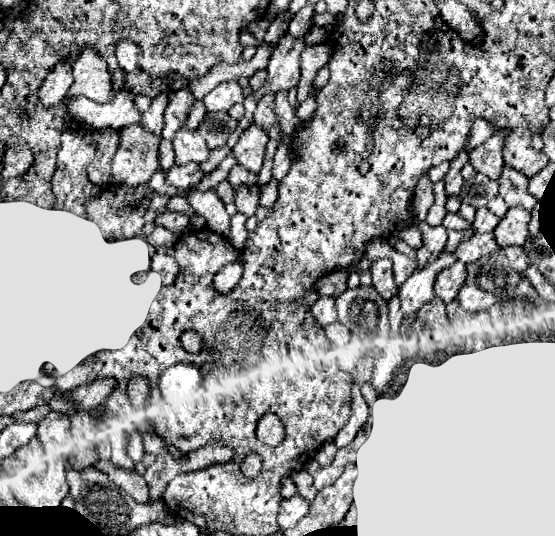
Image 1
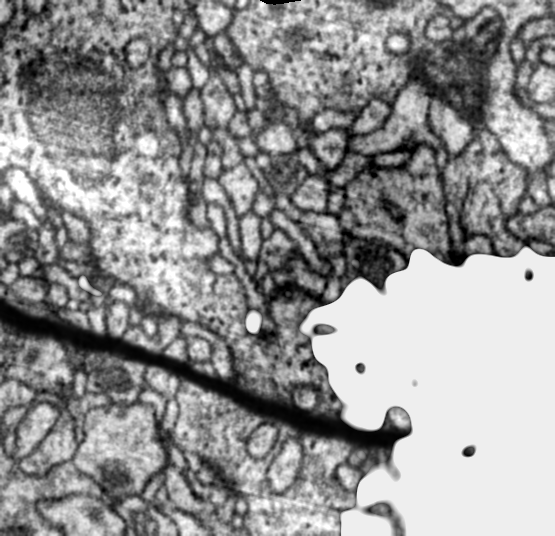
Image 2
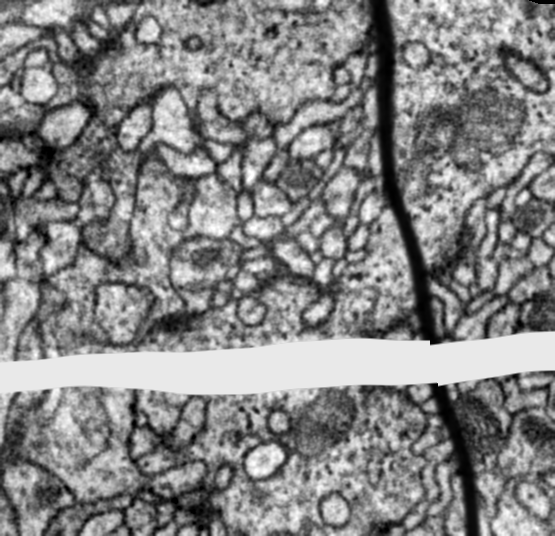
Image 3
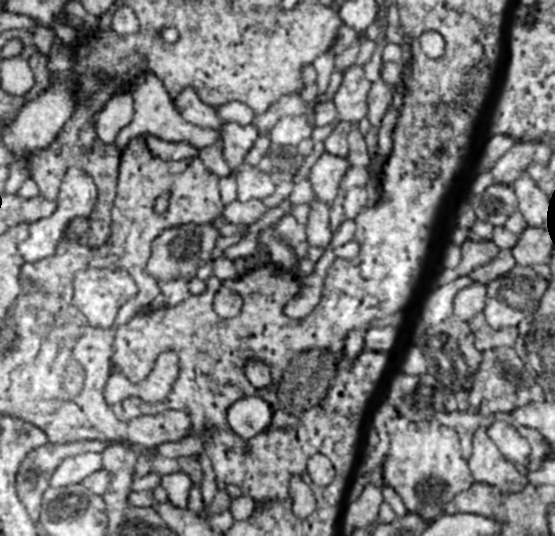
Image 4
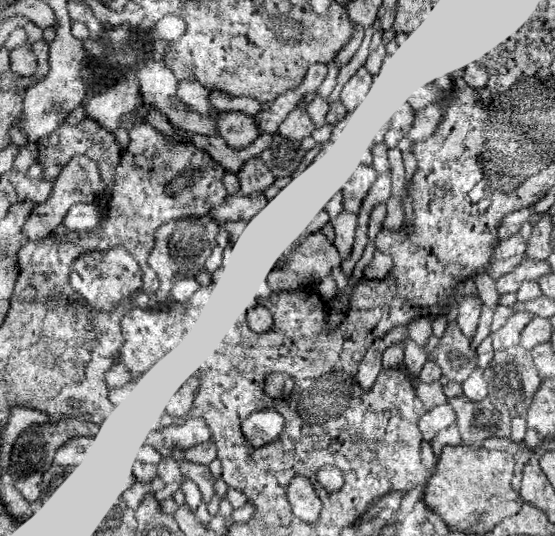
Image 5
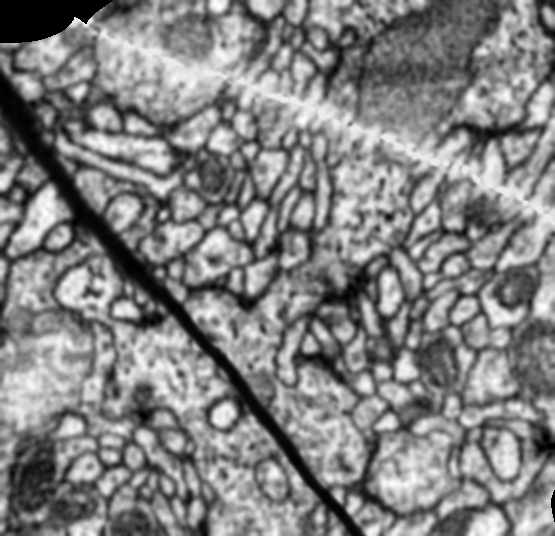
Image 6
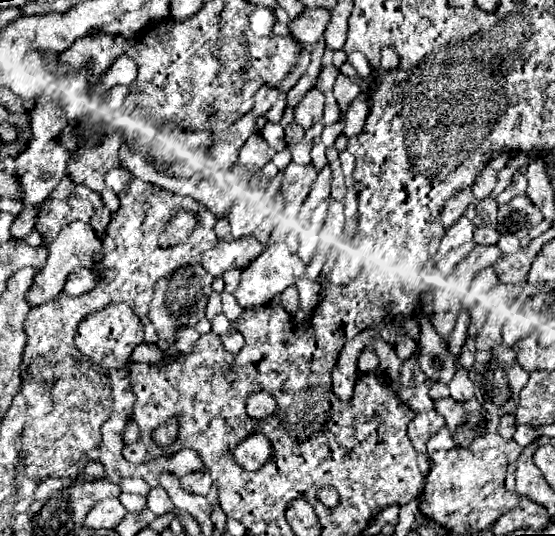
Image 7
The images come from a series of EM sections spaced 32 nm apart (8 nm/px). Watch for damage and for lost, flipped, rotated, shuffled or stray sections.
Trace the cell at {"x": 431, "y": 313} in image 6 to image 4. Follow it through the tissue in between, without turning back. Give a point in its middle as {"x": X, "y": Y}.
{"x": 436, "y": 305}

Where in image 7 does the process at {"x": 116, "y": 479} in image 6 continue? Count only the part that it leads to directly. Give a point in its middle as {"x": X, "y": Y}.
{"x": 133, "y": 522}

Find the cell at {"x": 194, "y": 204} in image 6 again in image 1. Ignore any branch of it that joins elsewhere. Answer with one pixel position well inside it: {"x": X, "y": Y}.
{"x": 190, "y": 146}

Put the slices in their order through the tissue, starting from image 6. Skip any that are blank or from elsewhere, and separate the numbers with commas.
6, 7, 5, 2, 4, 3, 1

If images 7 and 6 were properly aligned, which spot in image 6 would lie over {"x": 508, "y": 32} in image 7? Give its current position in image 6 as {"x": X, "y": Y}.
{"x": 470, "y": 6}

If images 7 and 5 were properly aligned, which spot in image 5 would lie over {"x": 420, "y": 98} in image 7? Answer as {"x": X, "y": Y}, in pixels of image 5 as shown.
{"x": 500, "y": 117}

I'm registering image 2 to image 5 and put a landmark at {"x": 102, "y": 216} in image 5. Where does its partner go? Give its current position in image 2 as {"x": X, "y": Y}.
{"x": 458, "y": 247}

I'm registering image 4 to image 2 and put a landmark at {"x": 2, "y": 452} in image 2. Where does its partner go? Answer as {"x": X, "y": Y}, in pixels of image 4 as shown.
{"x": 546, "y": 471}

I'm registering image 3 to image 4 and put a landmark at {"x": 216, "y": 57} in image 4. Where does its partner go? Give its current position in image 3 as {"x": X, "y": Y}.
{"x": 238, "y": 63}

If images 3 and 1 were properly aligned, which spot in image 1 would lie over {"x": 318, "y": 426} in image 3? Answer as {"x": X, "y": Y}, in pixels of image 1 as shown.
{"x": 231, "y": 348}

